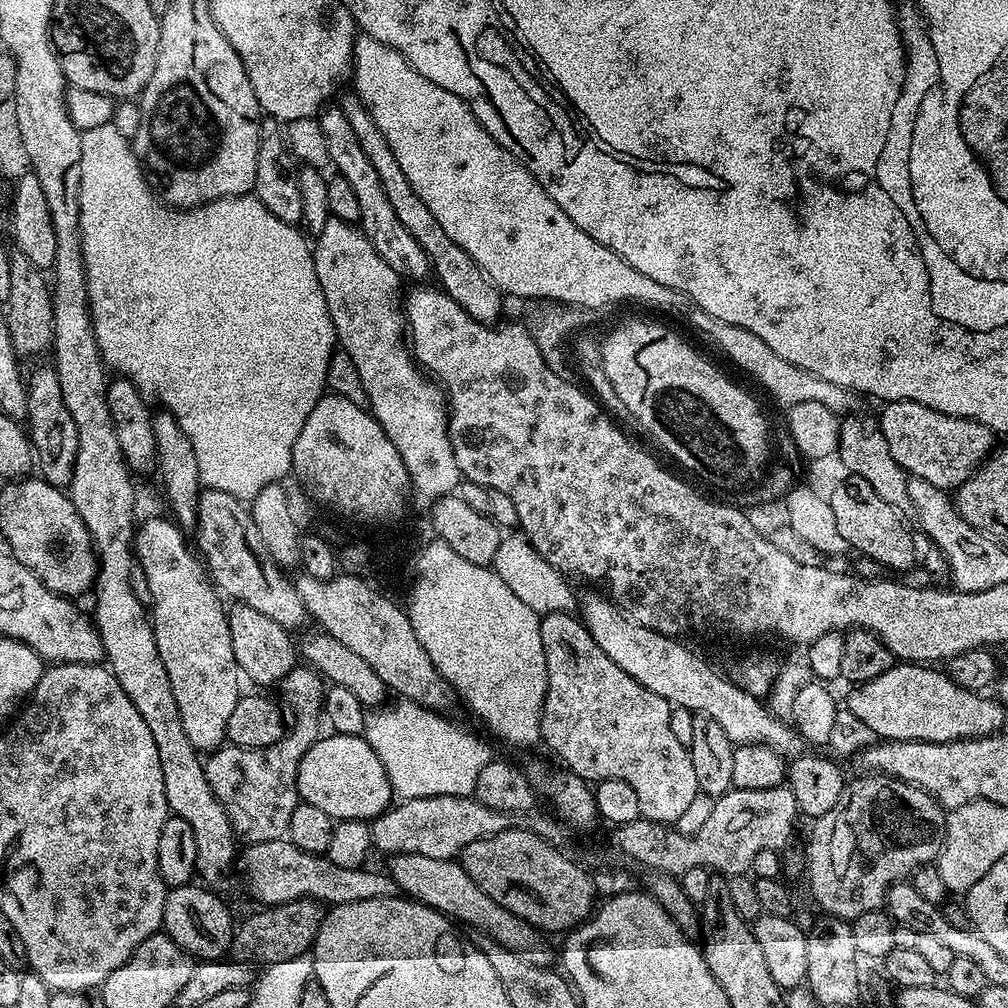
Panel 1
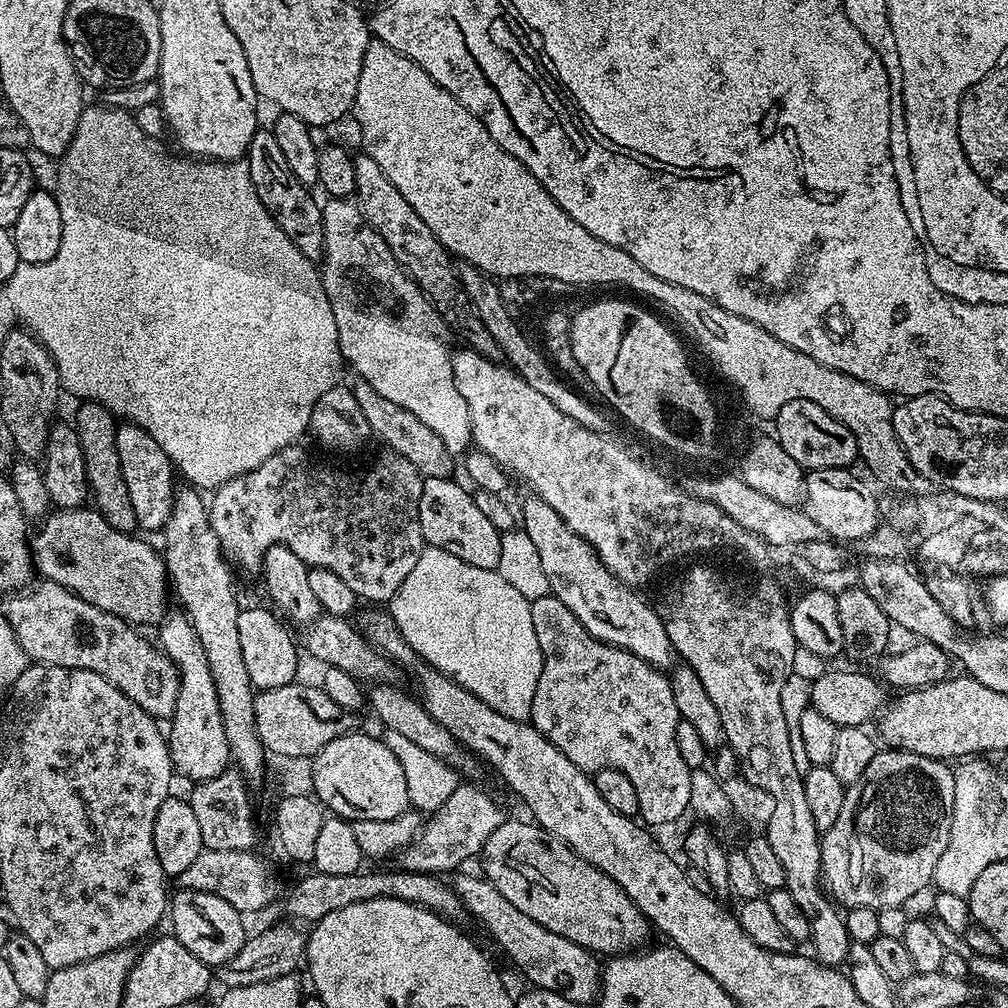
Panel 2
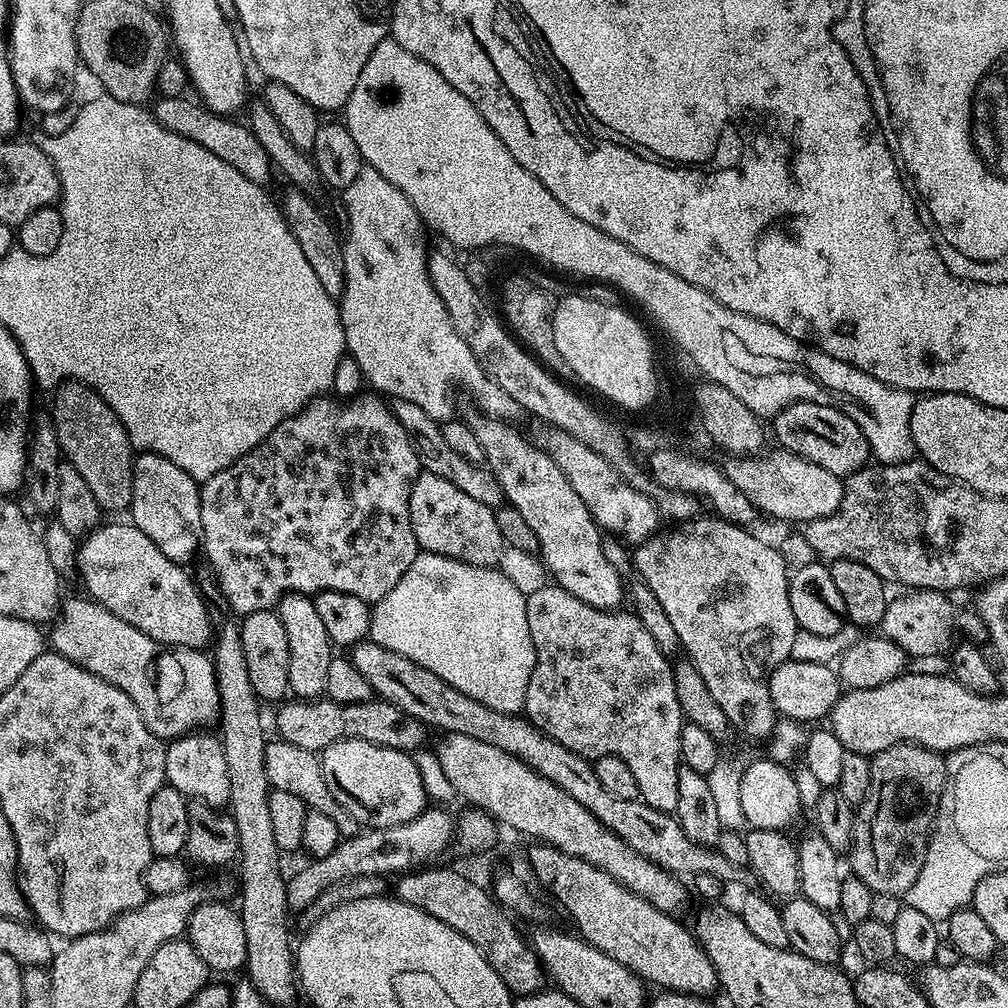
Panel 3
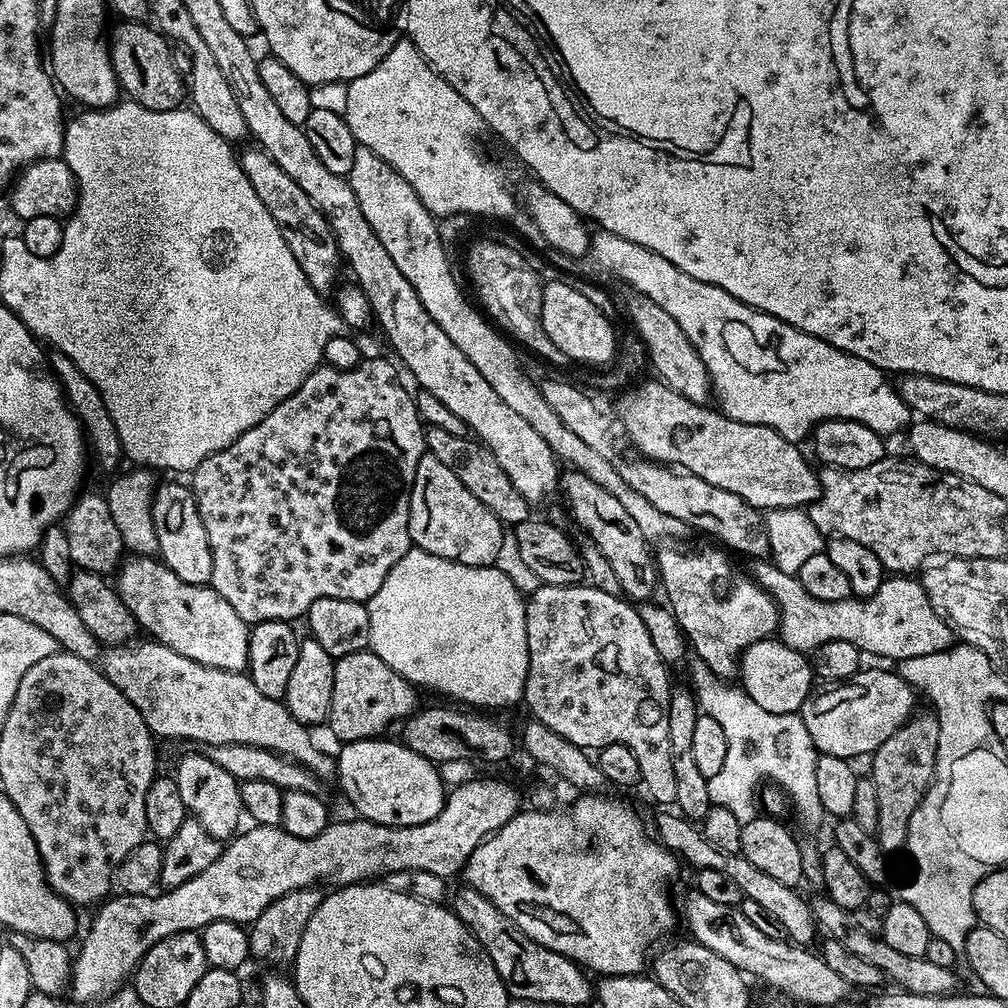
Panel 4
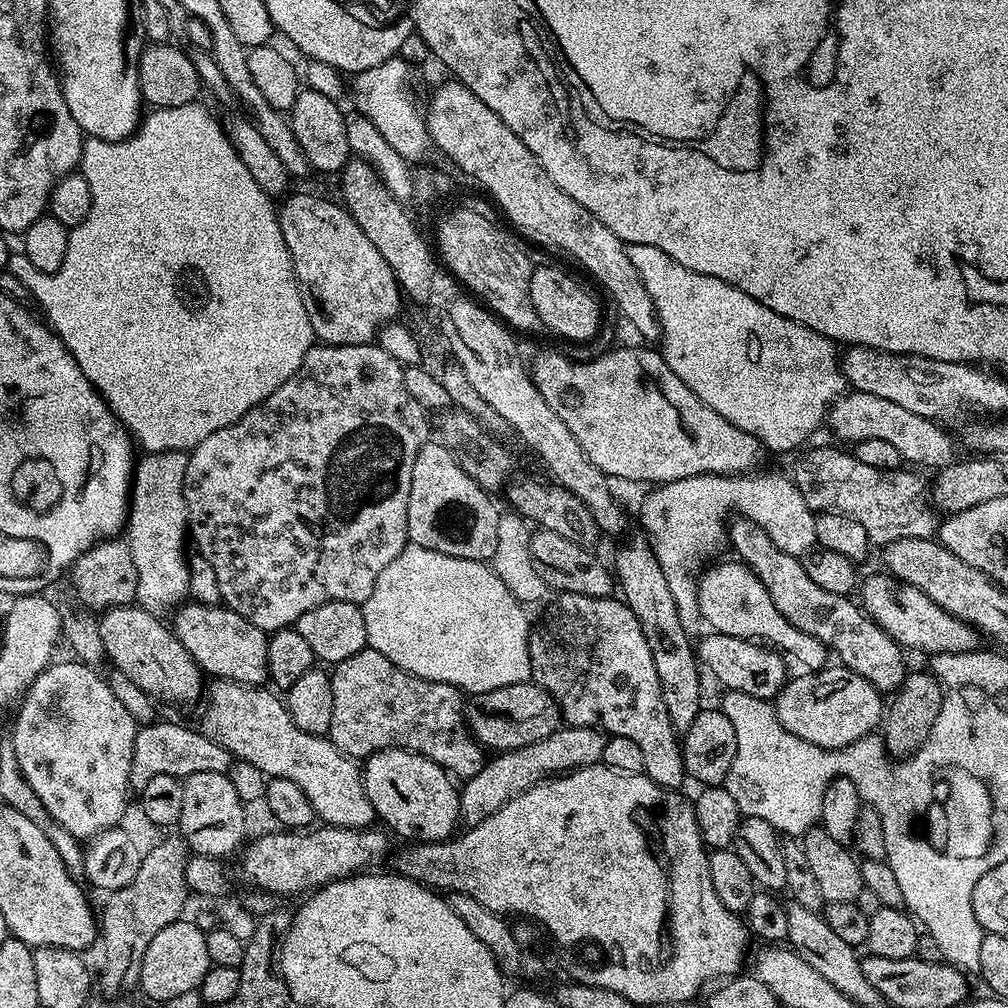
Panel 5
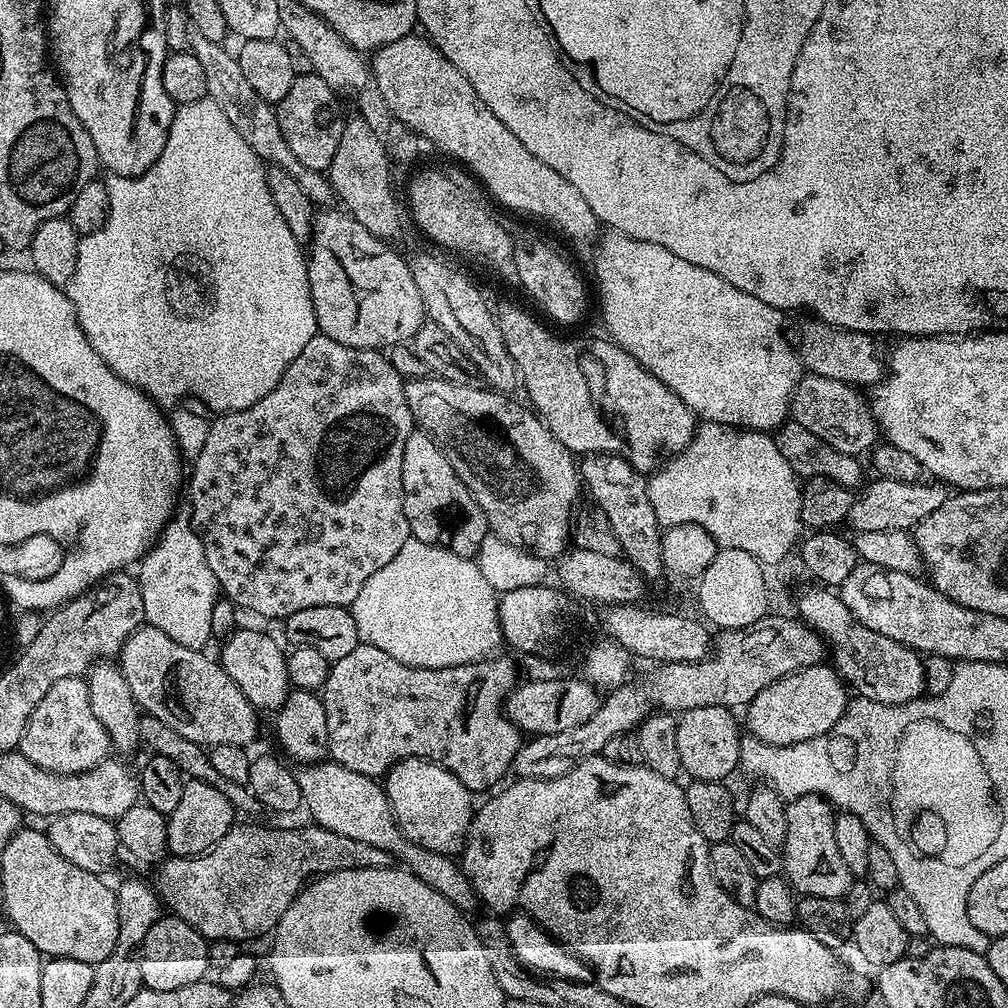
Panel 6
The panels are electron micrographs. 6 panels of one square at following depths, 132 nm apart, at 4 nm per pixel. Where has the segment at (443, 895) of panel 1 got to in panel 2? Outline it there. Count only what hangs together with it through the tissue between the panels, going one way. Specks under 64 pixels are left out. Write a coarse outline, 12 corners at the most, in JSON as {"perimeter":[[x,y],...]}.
{"perimeter":[[483,875],[458,898],[529,985],[588,1006],[602,964]]}

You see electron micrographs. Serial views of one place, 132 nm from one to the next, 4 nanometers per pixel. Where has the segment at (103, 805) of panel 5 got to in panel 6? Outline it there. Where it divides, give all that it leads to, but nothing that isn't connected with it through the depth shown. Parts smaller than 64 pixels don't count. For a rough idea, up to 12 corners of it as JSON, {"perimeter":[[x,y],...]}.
{"perimeter":[[62,678],[26,722],[18,750],[63,776],[109,759],[88,685]]}

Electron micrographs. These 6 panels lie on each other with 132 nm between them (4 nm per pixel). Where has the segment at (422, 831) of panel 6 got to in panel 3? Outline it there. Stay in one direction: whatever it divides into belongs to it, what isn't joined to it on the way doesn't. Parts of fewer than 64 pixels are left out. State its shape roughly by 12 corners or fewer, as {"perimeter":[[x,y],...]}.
{"perimeter":[[365,740],[320,756],[330,794],[361,825],[418,818],[416,760]]}

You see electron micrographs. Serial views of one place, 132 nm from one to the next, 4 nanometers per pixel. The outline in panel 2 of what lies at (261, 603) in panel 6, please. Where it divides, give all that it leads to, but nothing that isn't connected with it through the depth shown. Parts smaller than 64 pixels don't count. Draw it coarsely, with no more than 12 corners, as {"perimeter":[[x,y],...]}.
{"perimeter":[[293,446],[211,493],[237,569],[284,544],[361,601],[426,547],[425,477],[343,472]]}

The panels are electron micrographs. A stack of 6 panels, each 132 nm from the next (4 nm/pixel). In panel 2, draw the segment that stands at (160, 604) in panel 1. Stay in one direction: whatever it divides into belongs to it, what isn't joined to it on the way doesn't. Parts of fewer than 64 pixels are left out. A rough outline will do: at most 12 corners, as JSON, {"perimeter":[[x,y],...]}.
{"perimeter":[[165,615],[158,646],[176,663],[166,728],[191,782],[229,771],[218,690],[188,617]]}

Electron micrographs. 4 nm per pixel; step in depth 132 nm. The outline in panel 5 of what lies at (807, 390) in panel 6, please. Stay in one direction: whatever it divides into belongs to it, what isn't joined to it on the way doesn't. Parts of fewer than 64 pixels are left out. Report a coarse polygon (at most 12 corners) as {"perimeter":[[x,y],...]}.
{"perimeter":[[874,394],[833,402],[826,428],[845,445],[883,438],[901,461],[957,459],[943,423]]}

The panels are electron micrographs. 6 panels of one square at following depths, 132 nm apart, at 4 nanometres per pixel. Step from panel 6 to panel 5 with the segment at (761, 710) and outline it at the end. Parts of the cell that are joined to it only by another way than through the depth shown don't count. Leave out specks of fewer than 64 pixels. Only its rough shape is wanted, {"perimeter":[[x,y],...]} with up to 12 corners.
{"perimeter":[[843,666],[801,671],[776,720],[823,748],[875,733],[882,693]]}

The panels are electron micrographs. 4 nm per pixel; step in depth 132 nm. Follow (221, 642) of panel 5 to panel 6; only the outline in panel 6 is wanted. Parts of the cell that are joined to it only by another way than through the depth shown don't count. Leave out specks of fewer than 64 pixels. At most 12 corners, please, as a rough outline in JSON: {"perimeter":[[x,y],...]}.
{"perimeter":[[237,627],[218,663],[257,710],[290,691],[281,641]]}

